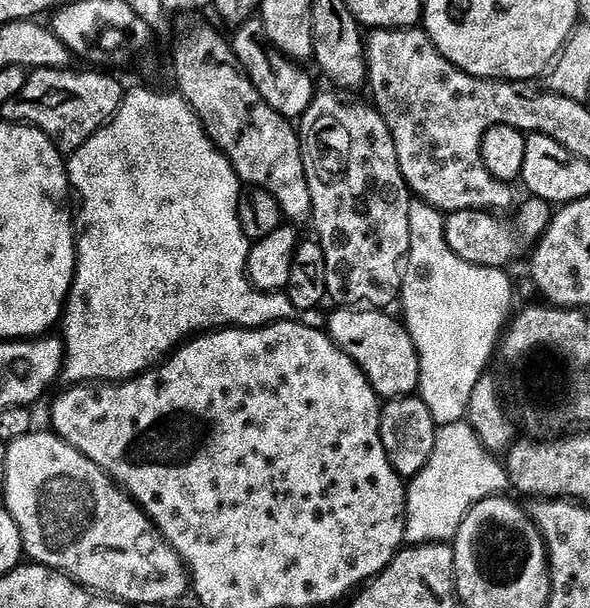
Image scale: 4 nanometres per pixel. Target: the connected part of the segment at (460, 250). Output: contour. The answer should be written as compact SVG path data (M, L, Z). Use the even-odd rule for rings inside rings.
M526 198L526 203L516 208L517 224L500 223L496 214L487 211L454 211L445 220L447 245L463 261L490 269L505 269L521 251L521 246L532 248L549 228L555 214L554 208L542 199Z

